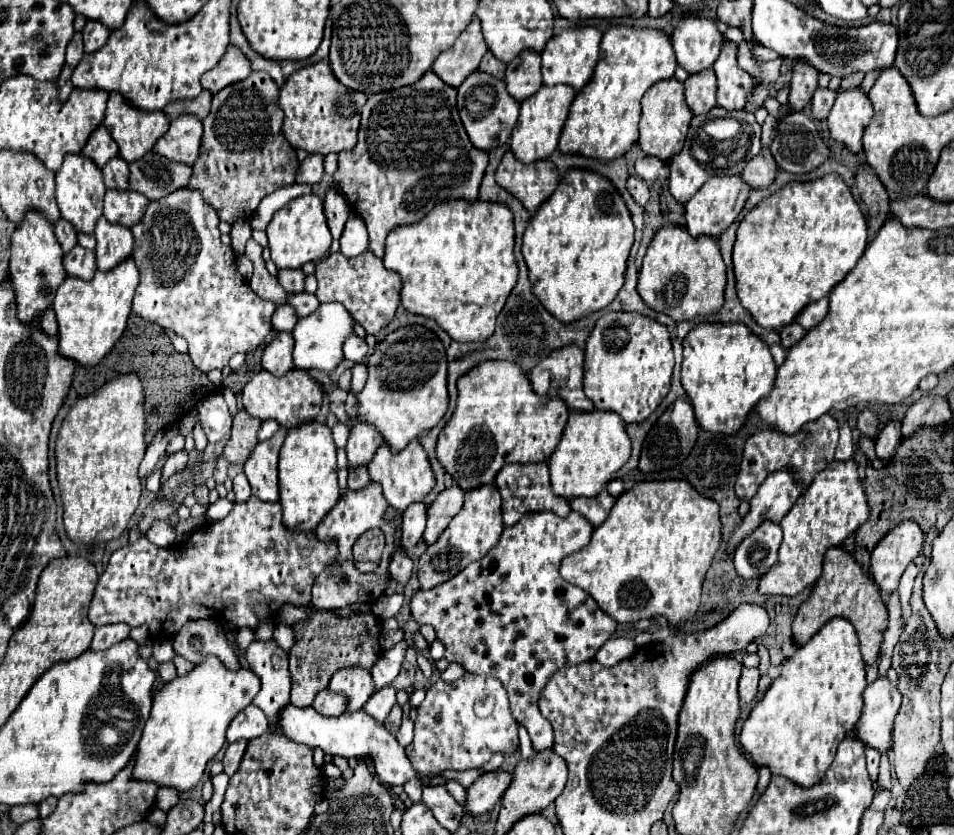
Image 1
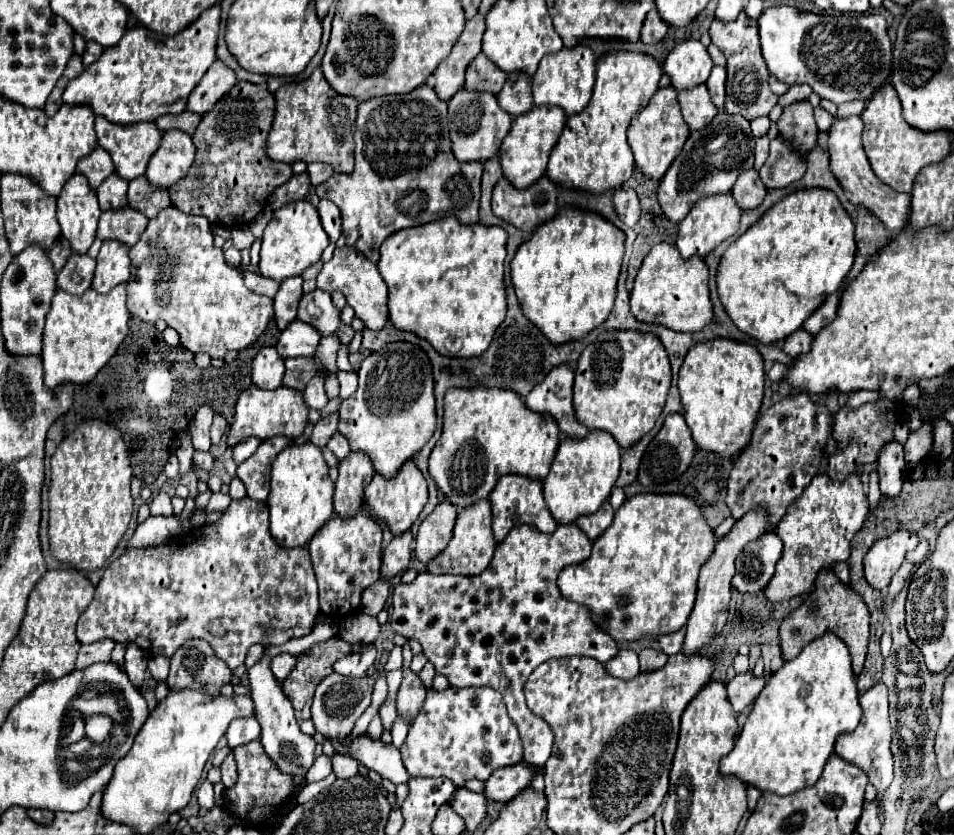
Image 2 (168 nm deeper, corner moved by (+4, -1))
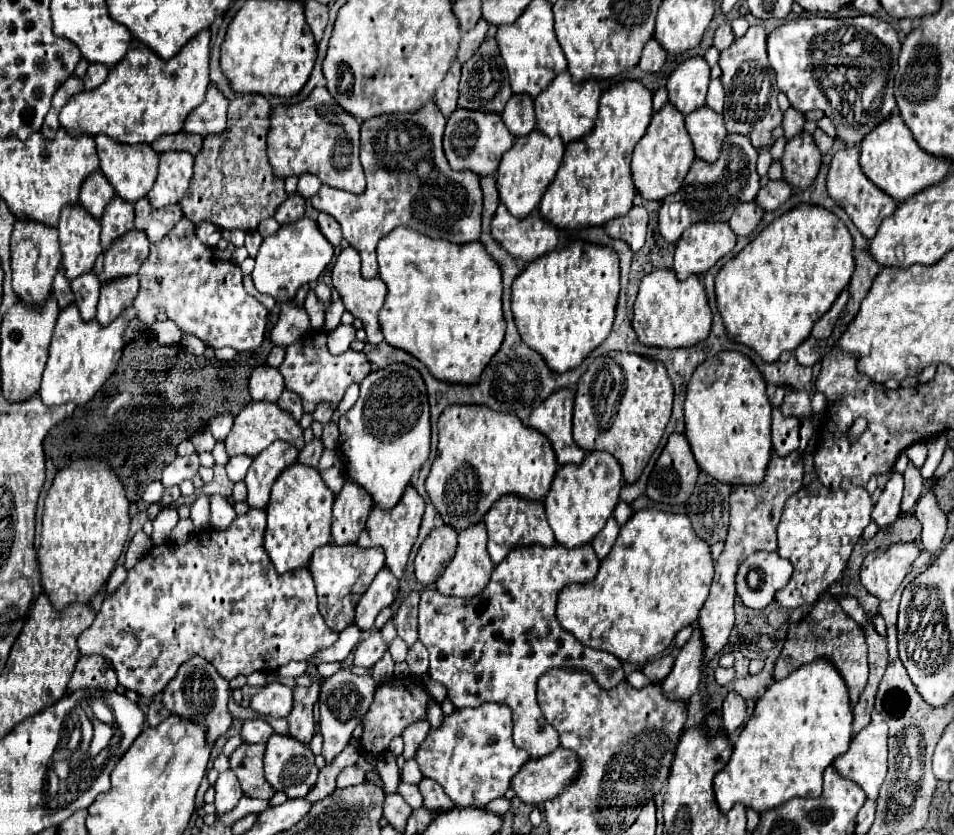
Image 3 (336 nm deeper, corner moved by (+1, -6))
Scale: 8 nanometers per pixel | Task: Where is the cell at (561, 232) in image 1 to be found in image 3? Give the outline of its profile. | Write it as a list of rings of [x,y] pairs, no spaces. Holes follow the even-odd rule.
[[[579,241],[567,249],[553,251],[549,259],[537,259],[533,267],[521,271],[513,283],[511,311],[523,343],[537,351],[551,371],[565,373],[579,367],[607,339],[615,319],[617,297],[617,253]]]

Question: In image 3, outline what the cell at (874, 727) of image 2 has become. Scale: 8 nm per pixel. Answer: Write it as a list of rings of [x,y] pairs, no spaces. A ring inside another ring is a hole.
[[[867,725],[849,745],[849,751],[835,759],[837,773],[859,785],[867,799],[875,801],[887,775],[887,725]]]

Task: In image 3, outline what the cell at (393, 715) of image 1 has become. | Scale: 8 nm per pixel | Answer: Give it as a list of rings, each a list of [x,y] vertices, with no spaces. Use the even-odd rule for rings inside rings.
[[[387,751],[377,759],[377,771],[383,781],[383,789],[387,793],[395,793],[399,785],[399,773],[397,773],[397,759]]]

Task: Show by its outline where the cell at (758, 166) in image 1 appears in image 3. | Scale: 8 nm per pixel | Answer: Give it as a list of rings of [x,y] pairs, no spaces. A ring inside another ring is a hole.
[[[755,201],[741,203],[741,205],[737,205],[733,217],[729,219],[729,227],[737,237],[747,237],[757,229],[761,217],[763,217],[763,211],[761,211],[761,207],[757,207]]]

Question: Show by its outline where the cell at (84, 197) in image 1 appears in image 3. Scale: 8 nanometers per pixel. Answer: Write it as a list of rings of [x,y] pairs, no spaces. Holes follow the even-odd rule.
[[[65,207],[59,221],[59,243],[61,243],[61,269],[67,279],[73,281],[83,273],[93,271],[95,259],[99,257],[99,223],[81,207]]]

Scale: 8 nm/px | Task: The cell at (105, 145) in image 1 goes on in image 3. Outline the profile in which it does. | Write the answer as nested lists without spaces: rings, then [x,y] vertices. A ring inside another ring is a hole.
[[[95,171],[87,181],[85,187],[81,187],[81,195],[79,195],[79,203],[85,207],[85,211],[89,215],[93,215],[99,223],[103,217],[105,207],[109,205],[109,201],[113,199],[113,189],[109,187],[109,183],[105,183],[105,179],[101,179],[101,171]]]

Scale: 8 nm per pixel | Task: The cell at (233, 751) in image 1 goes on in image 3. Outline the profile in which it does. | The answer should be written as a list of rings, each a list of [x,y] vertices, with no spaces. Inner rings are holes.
[[[231,769],[225,771],[225,773],[221,773],[219,779],[217,779],[217,783],[215,783],[215,801],[213,801],[215,815],[219,817],[219,815],[229,813],[237,805],[237,801],[241,797],[243,797],[241,789],[237,787],[237,779],[231,773]]]

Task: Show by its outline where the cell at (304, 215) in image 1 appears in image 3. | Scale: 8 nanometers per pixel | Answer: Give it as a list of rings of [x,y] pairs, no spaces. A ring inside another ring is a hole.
[[[303,217],[289,227],[281,227],[277,233],[263,239],[261,249],[255,257],[255,269],[251,273],[255,289],[271,295],[277,303],[285,303],[295,297],[297,289],[317,281],[333,257],[333,245],[317,231],[317,223]]]

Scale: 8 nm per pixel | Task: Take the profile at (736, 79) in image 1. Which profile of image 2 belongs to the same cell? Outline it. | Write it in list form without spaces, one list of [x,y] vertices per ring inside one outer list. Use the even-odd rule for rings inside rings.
[[[714,66],[706,86],[710,90],[712,102],[718,106],[718,110],[722,110],[724,102],[726,102],[726,68],[724,66]]]

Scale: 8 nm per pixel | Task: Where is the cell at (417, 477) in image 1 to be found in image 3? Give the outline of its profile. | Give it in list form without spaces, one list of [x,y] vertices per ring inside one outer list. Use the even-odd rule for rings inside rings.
[[[409,485],[401,497],[401,501],[389,509],[389,511],[381,511],[381,509],[373,509],[369,519],[367,519],[367,525],[365,525],[365,531],[361,533],[357,545],[361,549],[369,549],[369,547],[381,547],[383,553],[385,553],[385,567],[397,577],[401,579],[403,577],[403,571],[405,571],[405,565],[407,565],[407,557],[411,553],[411,547],[417,539],[417,533],[419,533],[419,525],[421,525],[421,517],[423,517],[423,511],[425,511],[425,503],[423,499],[419,497],[419,493]]]

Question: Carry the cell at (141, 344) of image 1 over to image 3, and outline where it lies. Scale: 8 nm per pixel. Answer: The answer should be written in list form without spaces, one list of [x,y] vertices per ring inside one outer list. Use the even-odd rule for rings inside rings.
[[[277,307],[270,313],[263,345],[237,353],[231,361],[197,357],[183,345],[163,347],[149,331],[143,331],[137,341],[125,347],[117,371],[97,393],[97,399],[85,403],[85,407],[77,407],[71,417],[47,433],[43,439],[45,455],[57,469],[65,469],[77,459],[99,459],[117,473],[127,499],[131,503],[139,501],[145,487],[159,481],[161,471],[177,457],[175,451],[183,439],[191,439],[195,431],[207,427],[213,415],[221,411],[237,415],[251,401],[247,383],[253,369],[265,361],[263,357],[273,347],[268,333],[279,313]]]

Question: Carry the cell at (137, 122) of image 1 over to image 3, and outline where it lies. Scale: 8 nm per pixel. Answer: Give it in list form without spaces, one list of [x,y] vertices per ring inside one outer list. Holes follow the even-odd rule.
[[[97,135],[95,147],[97,147],[99,161],[101,161],[99,169],[121,199],[135,203],[151,191],[151,187],[157,179],[157,165],[159,165],[159,155],[151,149],[151,145],[149,147],[145,147],[145,145],[129,147],[125,143],[113,143],[111,139],[105,139],[105,135]]]

